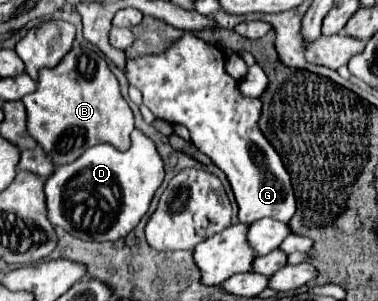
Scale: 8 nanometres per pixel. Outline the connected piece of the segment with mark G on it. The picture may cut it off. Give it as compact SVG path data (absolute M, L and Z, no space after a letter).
M185 33L161 55L127 59L125 77L131 87L143 93L143 103L157 119L185 125L195 147L227 175L239 205L237 217L241 223L249 225L261 217L291 221L297 203L289 173L257 127L261 101L245 97L239 91L239 81L231 79L225 71L221 49Z

